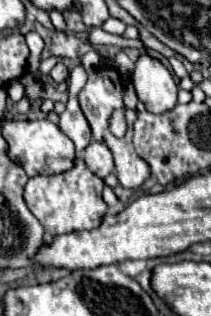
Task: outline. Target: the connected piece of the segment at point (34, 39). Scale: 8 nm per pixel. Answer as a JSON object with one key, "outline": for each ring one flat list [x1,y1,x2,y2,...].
{"outline":[[28,33,26,35,26,43,30,47,30,59,28,59,28,69,36,75,38,73,38,65,40,65,40,51,44,47,42,39,38,33]]}

